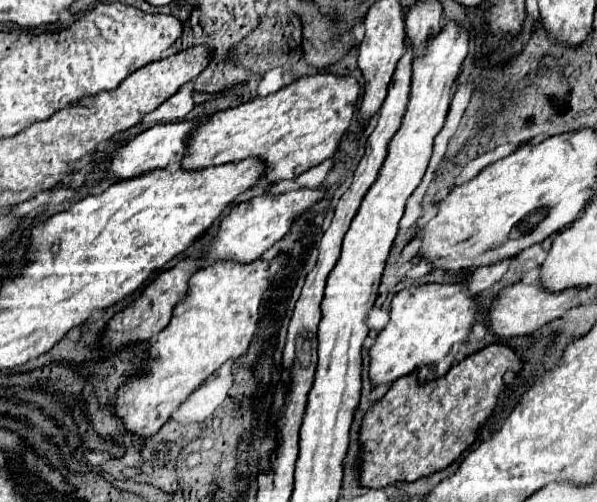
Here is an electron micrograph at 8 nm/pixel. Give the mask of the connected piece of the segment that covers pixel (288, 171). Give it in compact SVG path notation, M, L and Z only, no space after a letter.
M315 74L315 76L303 76L293 80L291 84L283 86L275 94L269 94L265 98L253 98L249 102L243 102L235 108L219 110L215 112L195 134L191 134L191 146L187 146L187 154L183 156L181 168L185 170L201 170L209 166L219 166L227 162L241 162L249 156L259 158L265 164L265 174L261 182L275 184L283 178L297 178L305 170L321 164L323 160L331 158L337 148L339 140L349 128L355 108L357 108L357 80L353 76L331 76L331 74Z

